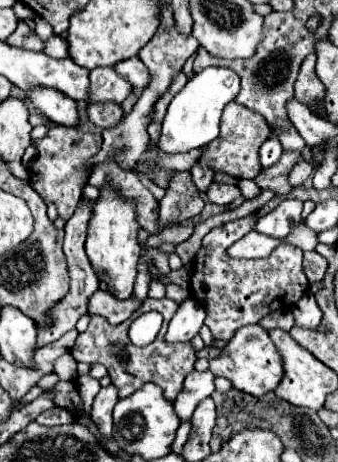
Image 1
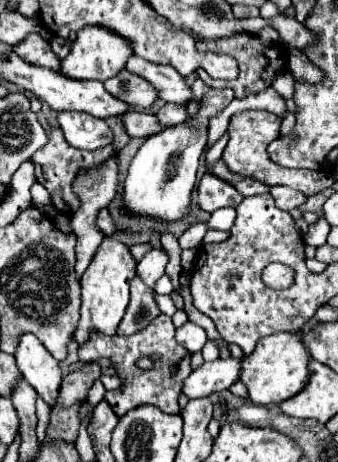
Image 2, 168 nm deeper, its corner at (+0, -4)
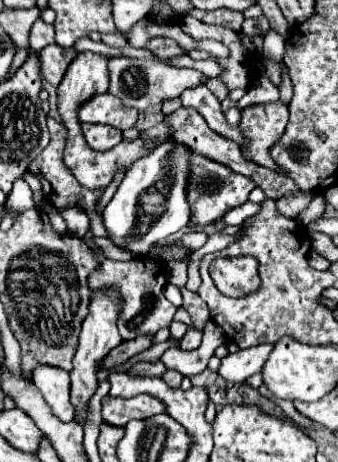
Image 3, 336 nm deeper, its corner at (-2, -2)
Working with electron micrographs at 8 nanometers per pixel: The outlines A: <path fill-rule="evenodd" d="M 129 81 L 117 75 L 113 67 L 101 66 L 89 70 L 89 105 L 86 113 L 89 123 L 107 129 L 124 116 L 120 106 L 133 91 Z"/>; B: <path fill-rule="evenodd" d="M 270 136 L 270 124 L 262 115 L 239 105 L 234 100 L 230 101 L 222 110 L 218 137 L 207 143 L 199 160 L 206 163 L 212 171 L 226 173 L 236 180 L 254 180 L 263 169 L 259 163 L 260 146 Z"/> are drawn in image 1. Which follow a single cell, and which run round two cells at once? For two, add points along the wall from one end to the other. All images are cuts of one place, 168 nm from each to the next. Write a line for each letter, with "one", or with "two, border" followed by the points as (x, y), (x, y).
A: two, border (89, 104), (91, 102), (108, 101), (119, 104)
B: one

